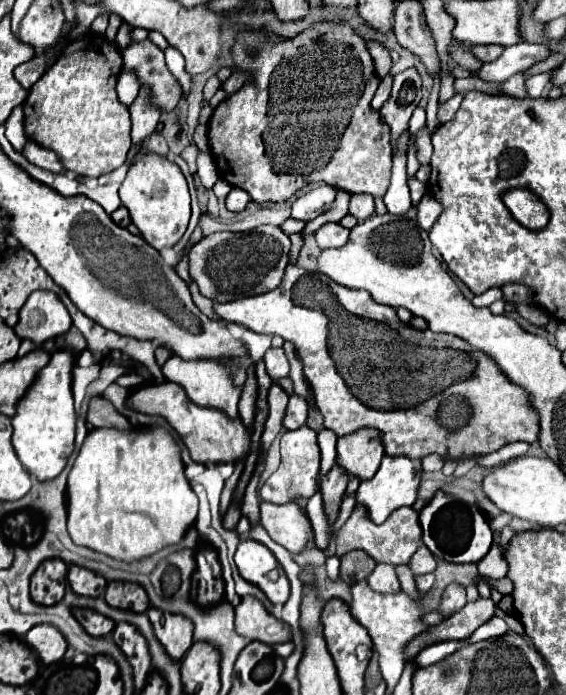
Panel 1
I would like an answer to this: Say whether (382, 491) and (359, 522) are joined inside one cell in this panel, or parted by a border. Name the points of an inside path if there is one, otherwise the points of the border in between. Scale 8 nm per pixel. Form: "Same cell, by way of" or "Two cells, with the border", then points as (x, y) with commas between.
Two cells, with the border (357, 503), (363, 504), (363, 507), (367, 508), (369, 517), (376, 524), (383, 524), (394, 510), (405, 507)

